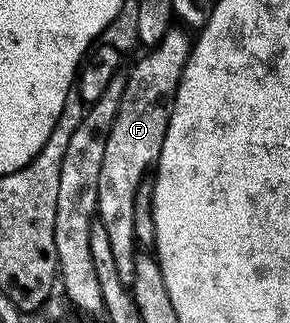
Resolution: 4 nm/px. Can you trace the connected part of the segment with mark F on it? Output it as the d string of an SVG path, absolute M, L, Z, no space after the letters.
M173 26L167 34L163 34L154 48L144 53L146 56L134 62L133 69L125 76L125 93L119 114L115 114L115 126L111 126L111 138L107 138L107 147L103 153L103 166L99 169L96 219L103 230L107 230L115 267L119 269L119 278L123 278L127 285L132 285L135 278L135 258L139 251L139 241L135 234L135 194L143 178L150 175L161 156L169 113L173 111L173 99L177 97L177 87L189 61L190 47L190 33L184 27Z

